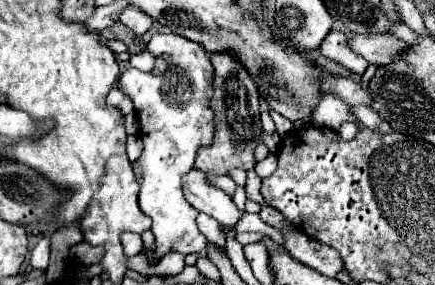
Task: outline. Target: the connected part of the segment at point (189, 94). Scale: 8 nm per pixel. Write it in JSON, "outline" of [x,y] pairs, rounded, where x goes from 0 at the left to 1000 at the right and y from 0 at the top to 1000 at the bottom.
{"outline":[[[395,116],[354,123],[340,151],[340,179],[354,200],[391,193],[391,242],[400,249],[382,249],[382,263],[345,263],[317,242],[294,242],[271,277],[271,312],[308,361],[326,446],[322,481],[331,502],[331,530],[317,558],[331,600],[317,684],[322,733],[349,768],[345,811],[359,832],[359,909],[377,902],[391,881],[409,881],[423,895],[460,888],[464,902],[474,902],[478,846],[455,811],[455,740],[432,719],[418,677],[414,628],[446,586],[451,530],[487,502],[492,396],[483,382],[483,340],[492,326],[492,235],[478,186],[469,186],[460,158]]]}

